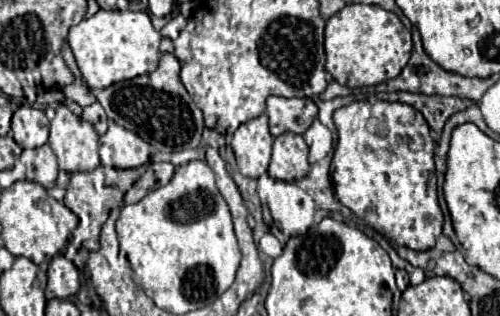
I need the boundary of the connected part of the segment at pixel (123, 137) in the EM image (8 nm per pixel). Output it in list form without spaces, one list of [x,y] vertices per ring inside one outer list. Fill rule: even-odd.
[[[111,122],[109,130],[99,138],[99,156],[103,166],[113,168],[135,168],[149,160],[149,144],[139,140],[135,132],[127,132],[119,128],[119,124]]]

